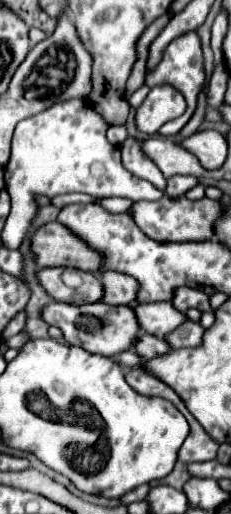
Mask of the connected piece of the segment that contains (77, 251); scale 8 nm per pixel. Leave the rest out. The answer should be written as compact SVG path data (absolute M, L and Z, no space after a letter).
M59 222L43 224L31 238L31 252L39 268L69 266L83 272L97 272L103 258L83 244Z

